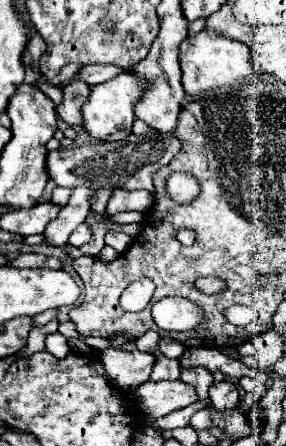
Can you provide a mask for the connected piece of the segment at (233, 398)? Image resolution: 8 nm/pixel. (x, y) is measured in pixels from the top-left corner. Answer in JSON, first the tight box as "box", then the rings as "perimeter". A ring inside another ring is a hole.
{"box":[209,382,239,412],"perimeter":[[[215,382],[209,390],[209,398],[211,398],[211,406],[217,408],[219,412],[223,410],[233,410],[239,406],[239,392],[237,386],[233,382]]]}

